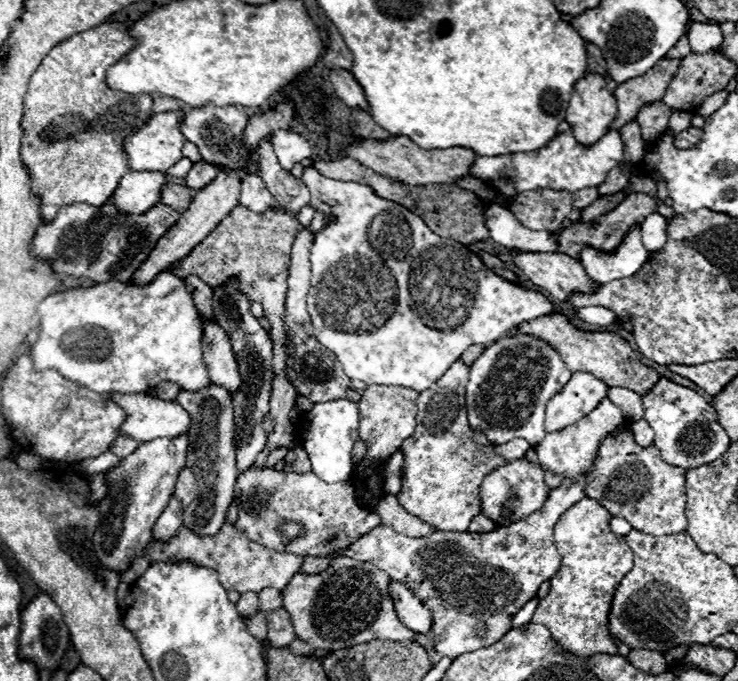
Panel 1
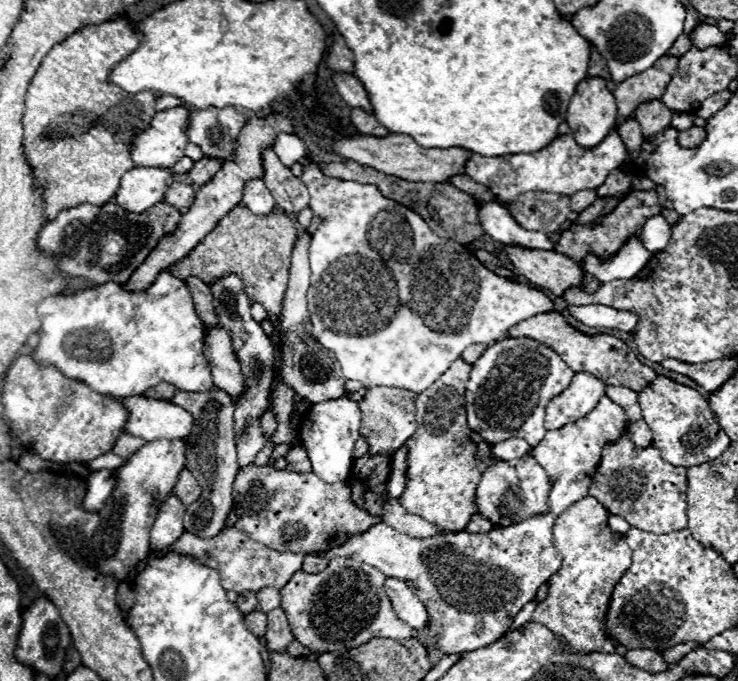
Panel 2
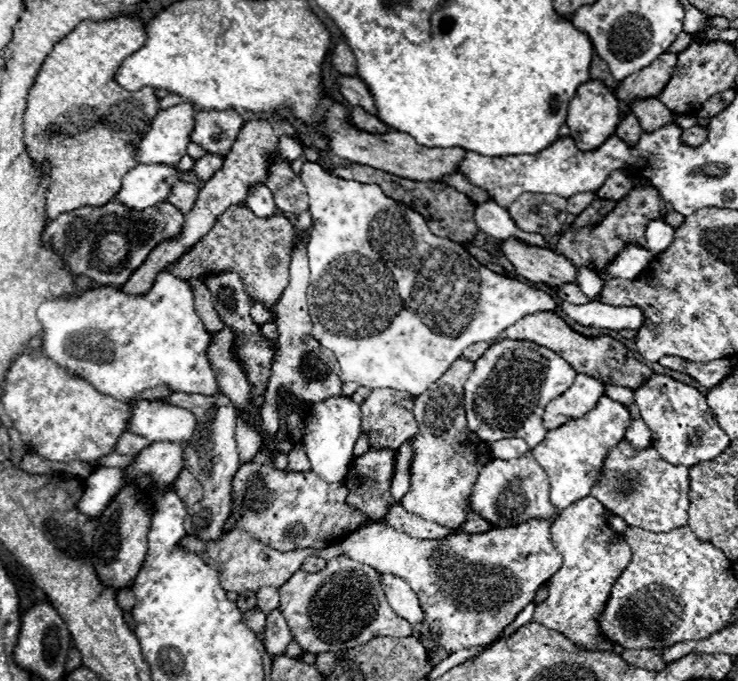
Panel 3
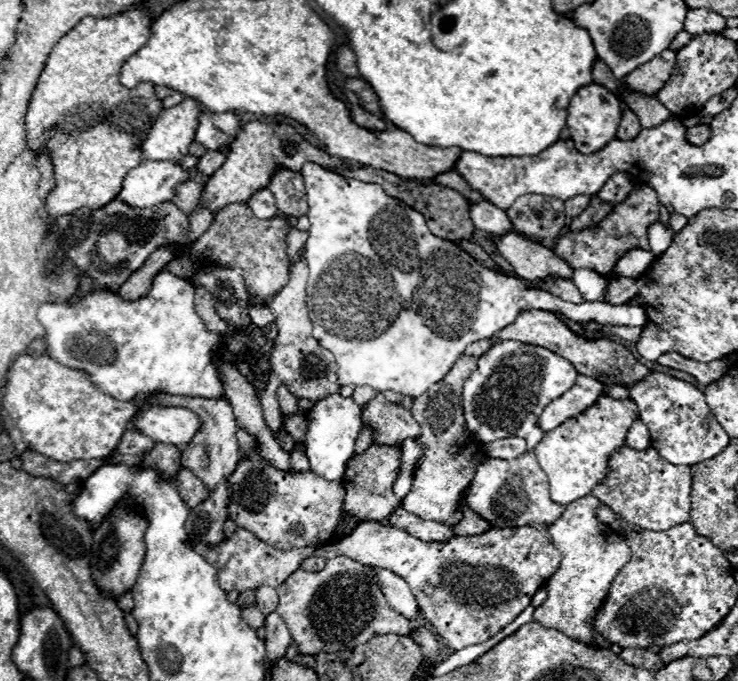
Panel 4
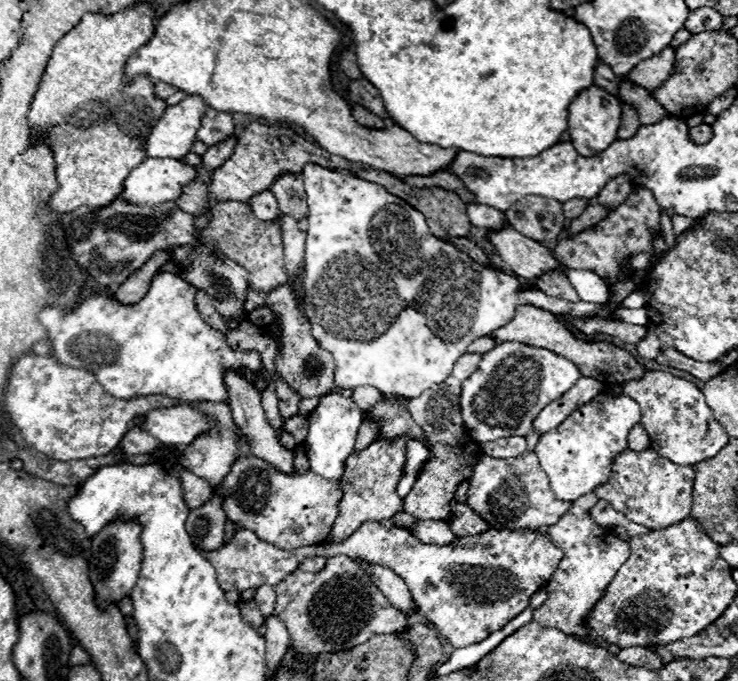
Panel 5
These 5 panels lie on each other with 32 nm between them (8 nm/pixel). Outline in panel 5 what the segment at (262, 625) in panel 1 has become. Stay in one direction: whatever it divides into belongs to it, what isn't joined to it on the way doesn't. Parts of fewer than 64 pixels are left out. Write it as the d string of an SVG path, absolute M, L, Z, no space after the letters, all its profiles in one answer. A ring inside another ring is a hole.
M238 602L238 608L240 608L240 614L246 622L250 622L254 628L260 628L264 624L264 618L260 614L260 610L256 608L256 602Z

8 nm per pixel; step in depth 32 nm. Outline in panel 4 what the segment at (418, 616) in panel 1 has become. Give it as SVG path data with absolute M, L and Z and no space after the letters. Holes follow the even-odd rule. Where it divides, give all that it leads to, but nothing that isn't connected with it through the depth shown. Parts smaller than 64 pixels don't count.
M372 568L374 570L374 580L382 586L382 592L386 594L386 600L390 602L390 606L404 614L408 620L414 620L418 616L418 604L416 598L410 594L410 588L406 586L406 582L392 574L390 570L382 570L382 568Z

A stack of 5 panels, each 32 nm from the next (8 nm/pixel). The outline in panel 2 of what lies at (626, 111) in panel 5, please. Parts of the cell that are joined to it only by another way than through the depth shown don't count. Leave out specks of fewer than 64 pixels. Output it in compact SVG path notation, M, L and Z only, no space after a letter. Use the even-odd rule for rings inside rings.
M634 116L628 118L624 124L620 124L620 126L616 128L616 132L618 132L618 136L622 138L622 142L626 144L628 152L630 152L632 156L636 156L638 150L640 150L640 144L642 144L642 130L640 130L638 120L636 120Z

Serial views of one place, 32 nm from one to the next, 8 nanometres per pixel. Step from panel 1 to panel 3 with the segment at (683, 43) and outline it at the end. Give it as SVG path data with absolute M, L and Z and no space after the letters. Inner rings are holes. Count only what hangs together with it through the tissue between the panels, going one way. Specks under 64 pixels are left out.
M680 32L678 36L676 36L676 40L672 42L672 46L670 46L670 52L674 52L674 54L678 54L678 52L682 52L688 44L692 42L692 34L686 34L686 32Z

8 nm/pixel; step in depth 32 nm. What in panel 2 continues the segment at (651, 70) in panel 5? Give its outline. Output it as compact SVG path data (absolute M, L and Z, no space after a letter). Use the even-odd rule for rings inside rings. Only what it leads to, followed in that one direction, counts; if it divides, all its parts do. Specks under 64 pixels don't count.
M666 54L658 62L654 62L650 70L644 70L642 74L634 74L634 78L626 78L626 82L620 82L614 90L614 96L618 100L616 126L620 126L628 116L632 116L634 108L640 102L658 100L664 94L676 68L678 68L678 58Z

